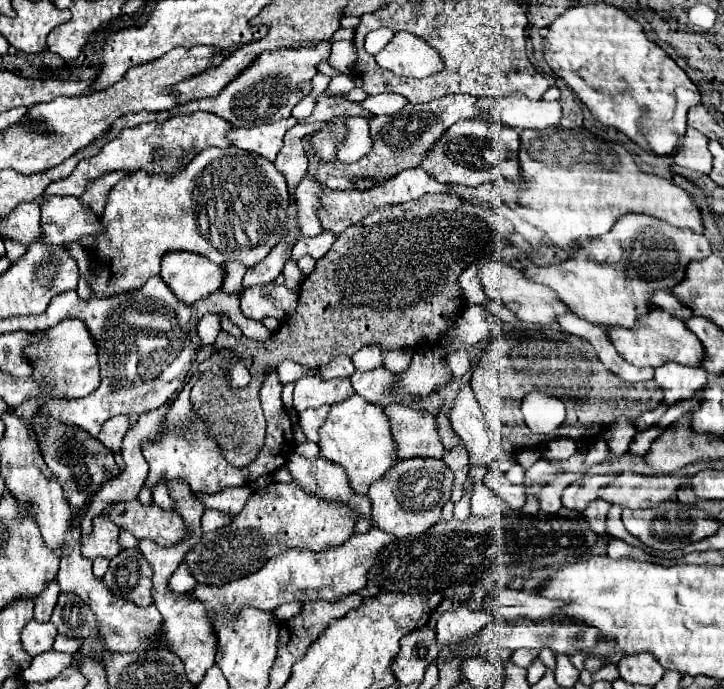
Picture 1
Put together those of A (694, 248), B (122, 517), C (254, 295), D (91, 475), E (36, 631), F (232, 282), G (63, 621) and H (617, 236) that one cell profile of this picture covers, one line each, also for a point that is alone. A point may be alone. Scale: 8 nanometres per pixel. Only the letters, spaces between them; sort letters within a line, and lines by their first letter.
A H
B
C
D
E
F
G

